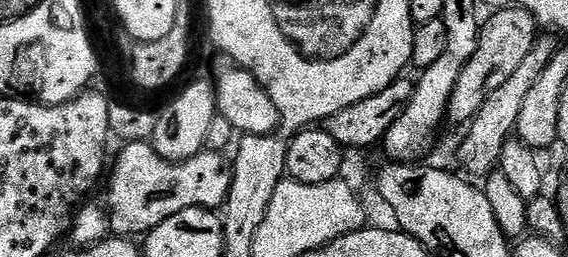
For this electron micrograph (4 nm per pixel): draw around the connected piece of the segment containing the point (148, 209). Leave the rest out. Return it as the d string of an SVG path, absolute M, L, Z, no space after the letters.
M131 141L120 148L121 154L108 174L109 194L103 200L112 236L137 239L159 227L163 219L179 215L179 211L191 207L217 211L229 199L233 171L225 153L198 151L191 159L175 162L160 157L149 141Z

